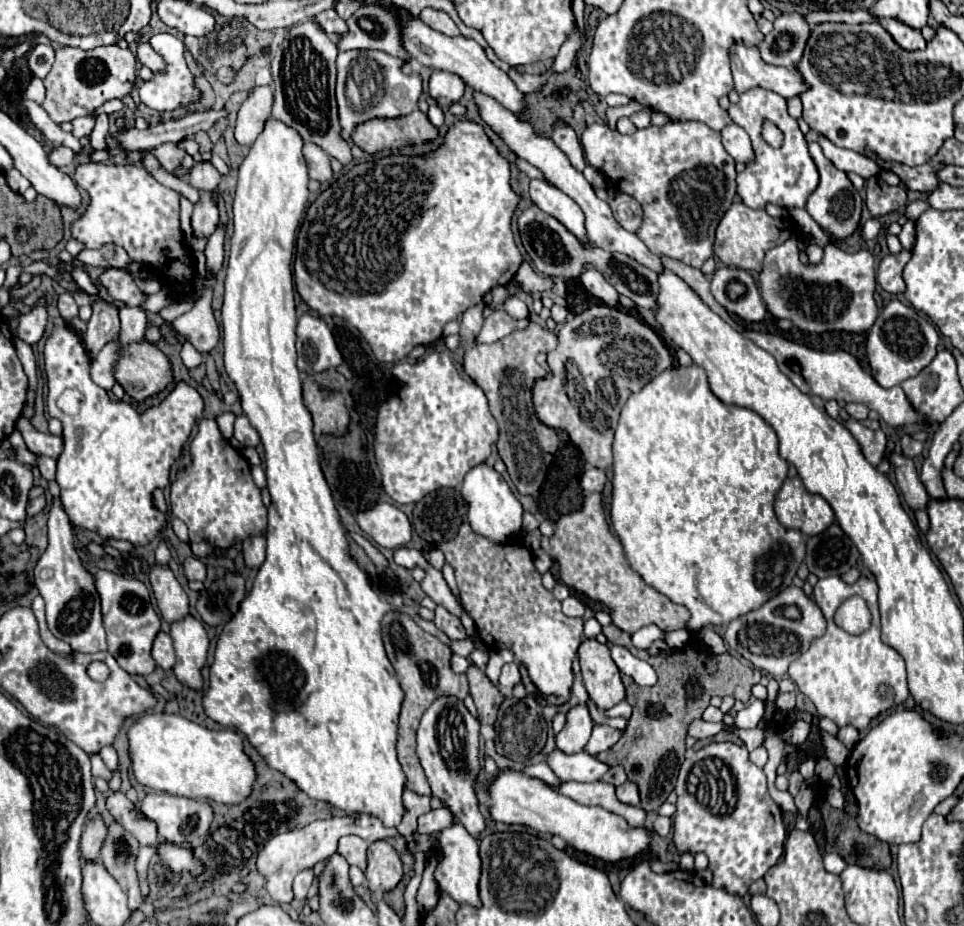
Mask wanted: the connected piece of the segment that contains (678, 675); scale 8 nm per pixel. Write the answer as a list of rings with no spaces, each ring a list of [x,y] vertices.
[[[614,624],[602,628],[608,636],[608,642],[620,644],[628,648],[634,656],[646,660],[658,672],[658,682],[650,688],[642,688],[632,680],[624,680],[626,686],[626,702],[632,706],[632,718],[624,736],[606,752],[596,758],[604,764],[620,764],[624,766],[628,780],[636,782],[642,794],[642,808],[646,812],[654,812],[672,792],[672,776],[676,780],[680,764],[684,762],[684,738],[690,722],[700,718],[708,708],[712,696],[734,696],[740,702],[748,702],[752,684],[760,682],[760,670],[744,666],[732,654],[712,654],[708,652],[696,636],[680,650],[672,650],[668,656],[650,656],[646,650],[638,650],[630,644],[630,638],[624,638],[624,632]]]

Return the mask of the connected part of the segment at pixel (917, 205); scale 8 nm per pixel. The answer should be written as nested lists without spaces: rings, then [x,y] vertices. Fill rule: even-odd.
[[[914,200],[914,202],[910,202],[908,206],[906,206],[906,210],[904,210],[904,214],[906,214],[906,218],[908,220],[912,220],[912,222],[916,222],[926,210],[930,208],[930,204],[926,202],[926,200]]]

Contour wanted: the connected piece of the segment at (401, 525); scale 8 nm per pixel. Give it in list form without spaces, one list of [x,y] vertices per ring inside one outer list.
[[[378,502],[372,508],[358,512],[356,520],[358,520],[358,526],[368,536],[372,536],[378,546],[396,550],[410,542],[412,526],[406,514],[392,504]]]

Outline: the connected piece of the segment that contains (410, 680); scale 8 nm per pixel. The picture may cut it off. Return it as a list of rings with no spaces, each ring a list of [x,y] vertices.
[[[388,612],[382,620],[382,638],[384,638],[388,658],[396,670],[398,682],[406,694],[406,698],[402,702],[400,724],[398,724],[398,742],[396,742],[398,760],[406,774],[406,786],[416,794],[430,796],[430,786],[428,786],[426,774],[416,756],[416,728],[418,728],[422,714],[426,712],[430,702],[434,702],[434,698],[438,698],[442,694],[454,694],[456,698],[468,696],[468,680],[466,680],[466,674],[452,672],[452,668],[450,668],[452,650],[444,642],[440,642],[436,636],[424,632],[406,614]]]

